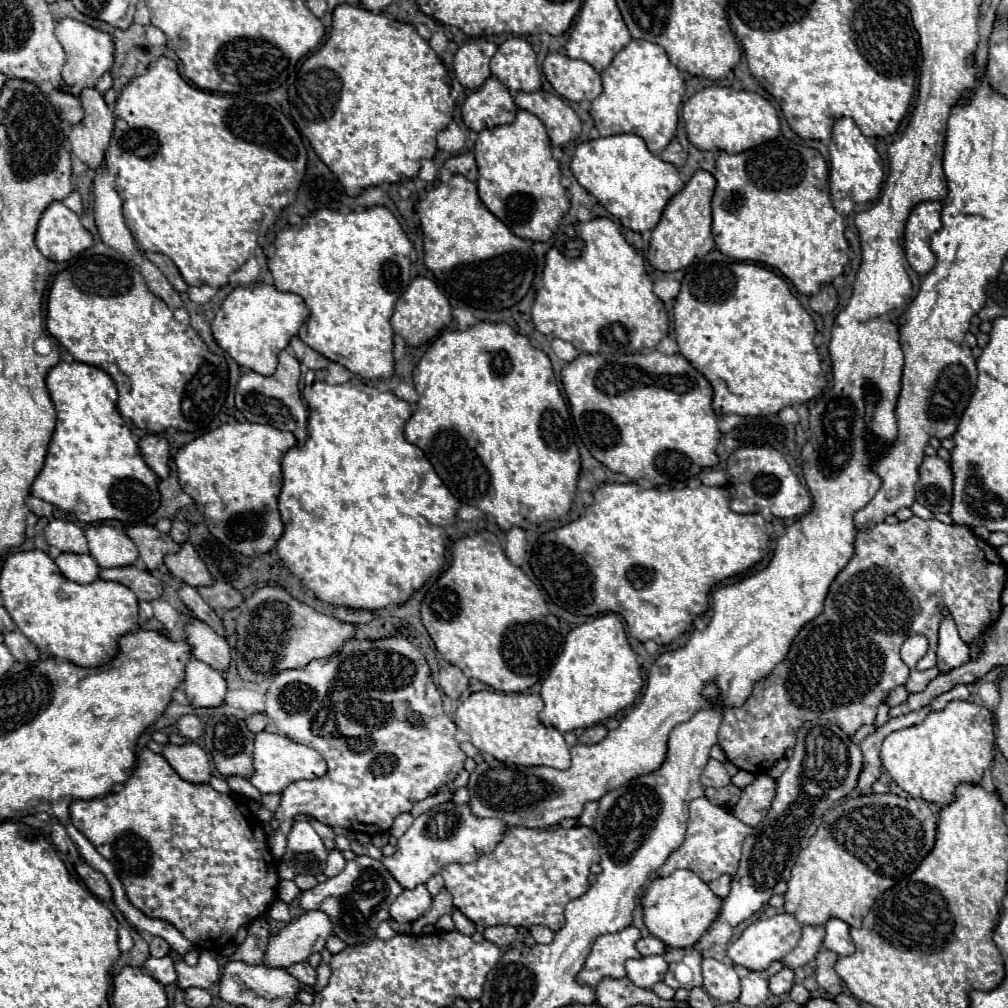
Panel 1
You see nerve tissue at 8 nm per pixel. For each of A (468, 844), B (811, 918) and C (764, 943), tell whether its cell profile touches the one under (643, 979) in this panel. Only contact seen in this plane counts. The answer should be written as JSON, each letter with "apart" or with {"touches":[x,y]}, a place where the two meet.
{"A":"apart","B":"apart","C":"apart"}

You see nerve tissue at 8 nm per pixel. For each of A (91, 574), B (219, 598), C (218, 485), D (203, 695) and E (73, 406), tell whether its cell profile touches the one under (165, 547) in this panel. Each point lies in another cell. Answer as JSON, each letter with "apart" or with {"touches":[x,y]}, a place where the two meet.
{"A":"apart","B":"apart","C":"apart","D":"apart","E":{"touches":[133,524]}}

